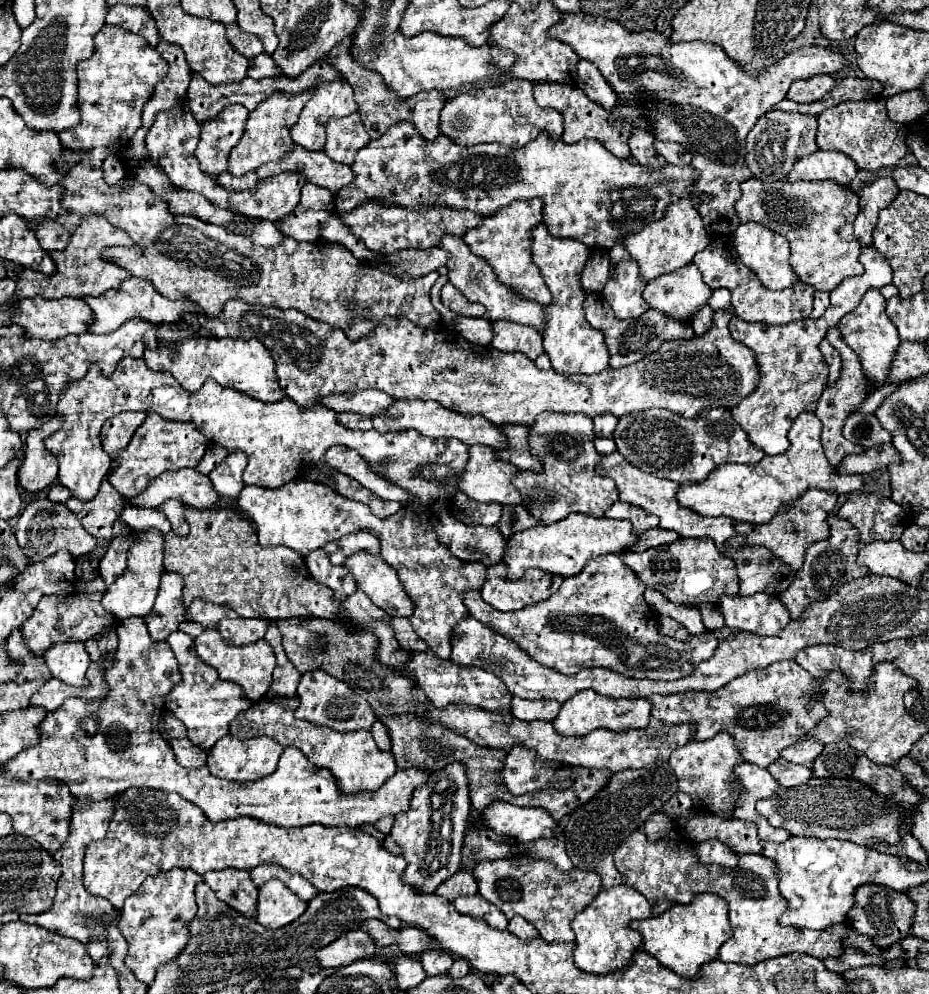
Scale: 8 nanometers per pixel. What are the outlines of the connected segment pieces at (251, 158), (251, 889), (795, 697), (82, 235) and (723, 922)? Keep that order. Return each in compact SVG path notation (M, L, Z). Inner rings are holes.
M311 87L307 91L301 93L293 93L287 95L283 91L273 91L265 101L261 101L247 117L245 121L245 133L243 139L239 139L239 143L231 149L227 165L233 175L245 175L249 171L255 171L259 165L269 163L269 161L277 161L281 157L287 155L287 151L291 149L293 141L289 135L289 127L297 121L299 111L305 107L305 103L315 95L317 87Z
M239 869L209 871L203 875L203 879L221 901L225 901L245 919L255 921L257 887L251 883L249 871L239 871Z
M779 661L767 669L745 673L729 681L725 687L717 689L715 693L685 691L685 693L675 693L675 695L657 695L657 697L651 697L649 701L653 705L651 715L655 719L663 723L673 723L673 725L691 723L695 741L705 741L705 739L715 737L719 731L727 731L735 739L739 753L743 755L747 763L753 763L757 767L767 767L781 755L785 747L799 743L803 735L815 729L829 715L825 705L813 697L817 689L819 689L819 683L807 671L803 671L803 667L799 667L795 661Z
M85 215L81 217L81 223L77 227L77 231L71 235L69 245L63 251L51 251L51 259L57 265L57 271L53 275L37 275L31 269L23 269L21 271L21 279L17 281L17 295L19 299L23 297L35 297L41 295L45 299L61 299L61 297L75 297L75 299L83 299L83 297L97 297L107 289L115 289L119 287L125 279L131 277L131 273L127 273L127 269L119 267L113 261L107 261L103 257L103 251L109 247L127 247L127 249L135 249L133 239L127 235L127 231L113 227L103 215Z
M699 893L687 905L673 905L657 917L645 921L633 921L633 929L643 935L643 949L653 955L661 965L683 977L695 977L699 967L717 957L723 941L731 937L731 925L727 917L727 901L713 893Z

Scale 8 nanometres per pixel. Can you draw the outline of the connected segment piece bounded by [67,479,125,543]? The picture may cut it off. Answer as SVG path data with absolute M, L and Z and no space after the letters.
M105 479L101 483L101 489L95 495L95 499L81 503L79 499L73 497L73 501L69 501L67 507L77 515L81 525L95 539L103 539L109 543L113 539L113 533L111 533L113 521L121 515L125 503L123 503L123 497Z

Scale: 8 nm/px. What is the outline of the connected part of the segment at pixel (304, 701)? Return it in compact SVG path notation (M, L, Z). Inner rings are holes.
M325 671L303 673L301 683L297 687L297 697L299 697L299 707L295 711L295 717L311 721L315 725L325 725L337 731L359 731L359 729L371 729L371 725L377 721L375 711L361 695L357 695L339 679L327 675Z

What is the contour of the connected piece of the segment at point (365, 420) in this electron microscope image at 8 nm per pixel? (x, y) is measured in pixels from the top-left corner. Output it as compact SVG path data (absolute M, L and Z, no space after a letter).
M339 413L337 419L347 429L363 429L363 431L367 431L367 429L373 427L373 419L367 417L367 415L359 415L359 413Z

